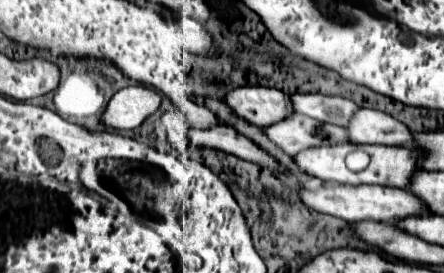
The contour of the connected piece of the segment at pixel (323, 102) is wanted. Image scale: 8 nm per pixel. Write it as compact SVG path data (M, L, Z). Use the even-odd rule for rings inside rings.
M292 94L290 108L292 112L316 118L320 122L330 122L344 126L350 120L350 114L358 108L354 102L340 96L322 96L322 94Z

